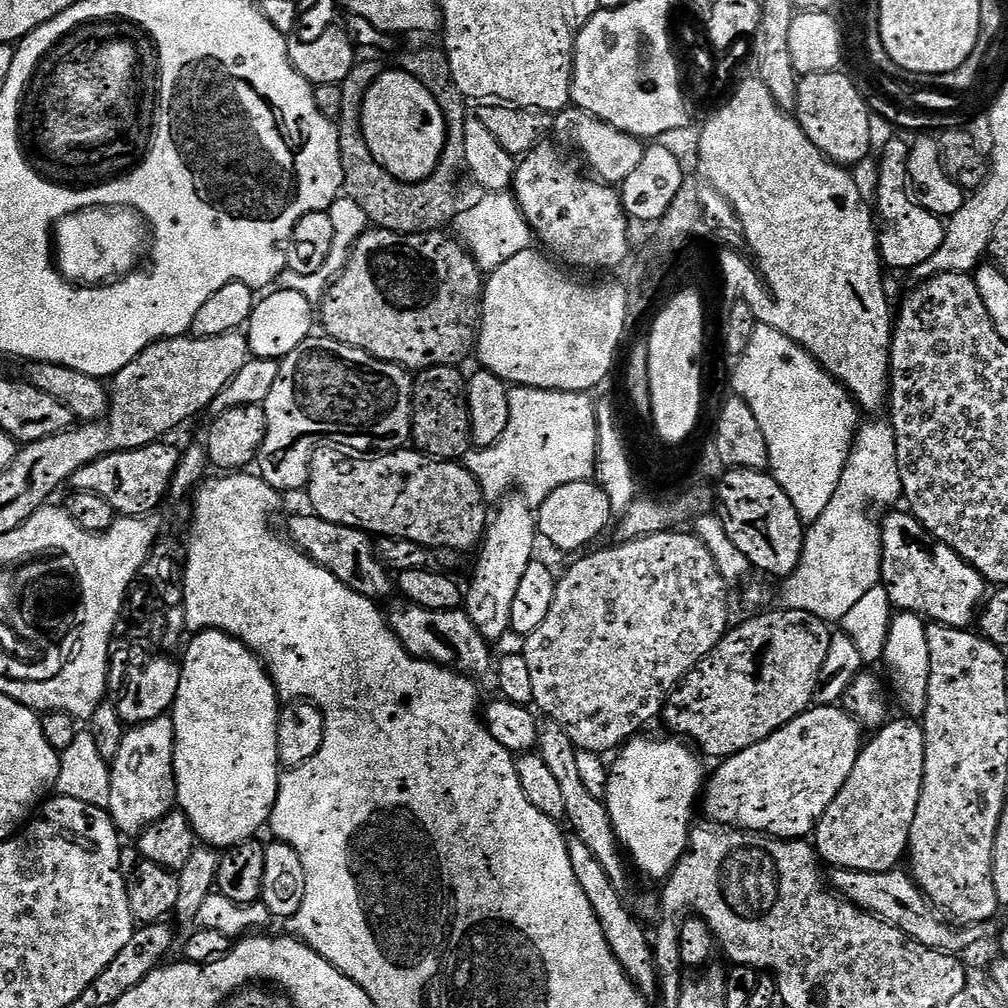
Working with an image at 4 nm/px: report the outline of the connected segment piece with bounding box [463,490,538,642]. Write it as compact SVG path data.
M513 490L498 502L497 510L491 517L486 535L479 549L480 561L476 564L476 573L472 581L466 584L463 607L468 616L478 626L478 630L489 642L500 640L509 635L512 623L510 610L514 610L514 594L518 594L518 582L526 574L526 566L537 555L538 516L533 505L519 491Z

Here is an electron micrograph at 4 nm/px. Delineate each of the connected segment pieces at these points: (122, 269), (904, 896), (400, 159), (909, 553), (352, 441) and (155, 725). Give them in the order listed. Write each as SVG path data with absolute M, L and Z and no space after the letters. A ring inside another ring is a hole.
M83 208L81 212L72 212L66 218L62 218L54 229L54 256L58 261L60 273L71 280L77 286L100 286L105 282L111 282L121 276L127 276L137 267L140 255L146 252L146 221L135 208Z
M897 866L888 872L867 872L833 867L831 887L848 903L858 906L872 916L880 917L890 926L902 930L902 934L906 934L914 942L927 948L938 948L941 952L949 954L961 954L960 952L966 951L967 948L974 947L979 940L987 938L990 930L988 924L953 926L941 919L932 901L916 885L911 875L902 869L903 867Z
M403 70L380 73L360 106L364 144L382 167L396 179L413 184L435 170L446 143L444 111L418 78Z
M889 511L888 517L880 524L881 532L881 574L882 585L888 591L889 602L893 609L900 612L915 612L921 618L945 624L951 628L971 629L986 599L986 581L968 560L963 560L957 552L950 550L940 540L935 540L929 532L916 521L911 511Z
M327 334L309 336L280 361L278 378L263 402L266 438L258 457L260 479L281 494L307 489L312 459L317 448L325 442L360 454L403 449L412 438L412 382L407 368L374 358L366 354L366 350L346 346Z
M171 715L147 720L144 724L133 724L125 731L118 758L110 762L110 802L106 809L116 824L117 832L125 837L139 837L146 826L158 822L158 818L170 814L177 807L175 745L176 731Z

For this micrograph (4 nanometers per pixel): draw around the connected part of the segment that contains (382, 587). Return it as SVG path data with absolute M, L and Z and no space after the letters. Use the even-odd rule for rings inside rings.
M315 514L307 515L292 516L288 520L287 539L300 551L306 553L318 566L330 570L334 578L338 578L338 582L342 582L358 594L367 596L369 600L380 602L383 601L383 596L394 592L393 577L381 562L377 545L369 533L350 526L326 522Z

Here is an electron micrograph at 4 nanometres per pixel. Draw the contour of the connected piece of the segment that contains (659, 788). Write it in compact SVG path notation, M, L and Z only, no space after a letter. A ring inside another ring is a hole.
M637 735L615 753L616 761L611 761L608 773L606 803L616 831L616 839L619 840L621 849L630 857L634 868L636 863L636 868L642 875L664 882L672 872L672 867L688 850L688 833L694 824L692 807L695 804L697 807L698 797L706 783L706 771L700 765L701 757L687 743L676 738L651 740L644 735Z

